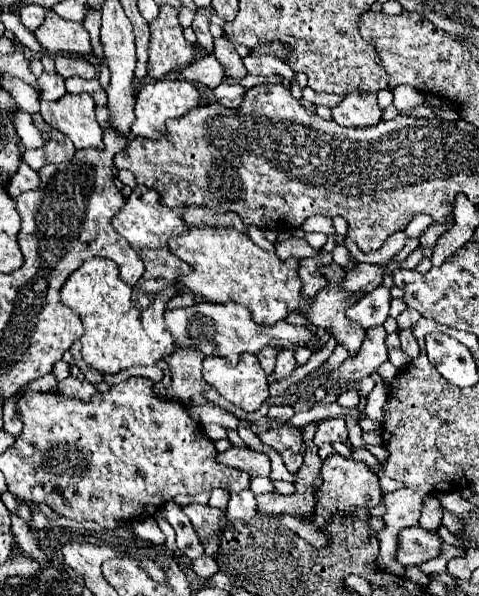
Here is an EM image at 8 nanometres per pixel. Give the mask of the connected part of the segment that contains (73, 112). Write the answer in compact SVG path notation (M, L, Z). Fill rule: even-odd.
M64 94L54 102L40 102L48 126L68 136L76 148L102 148L102 128L94 116L96 102L90 94Z

